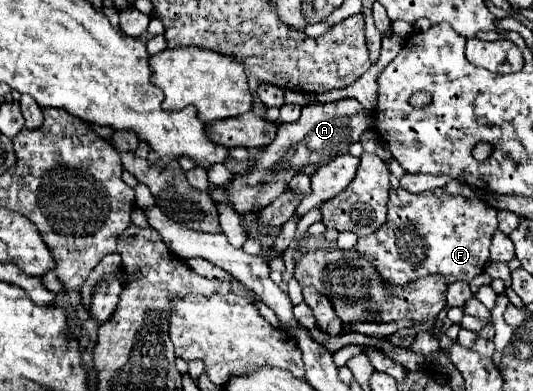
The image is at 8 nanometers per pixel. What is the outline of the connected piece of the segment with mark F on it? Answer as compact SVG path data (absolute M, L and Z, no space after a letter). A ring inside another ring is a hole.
M392 188L388 200L386 224L382 224L382 228L378 228L374 234L360 238L356 246L362 256L366 256L376 264L376 270L386 284L404 286L428 274L442 274L448 280L448 284L458 280L472 282L474 276L484 272L490 238L496 232L496 228L498 228L496 208L482 198L464 198L460 194L452 196L446 190L440 190L438 194L412 194L404 188L396 188L396 190Z

